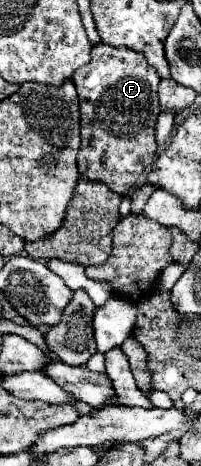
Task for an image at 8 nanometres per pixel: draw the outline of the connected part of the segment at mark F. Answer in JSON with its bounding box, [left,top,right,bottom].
[73,42,161,194]

